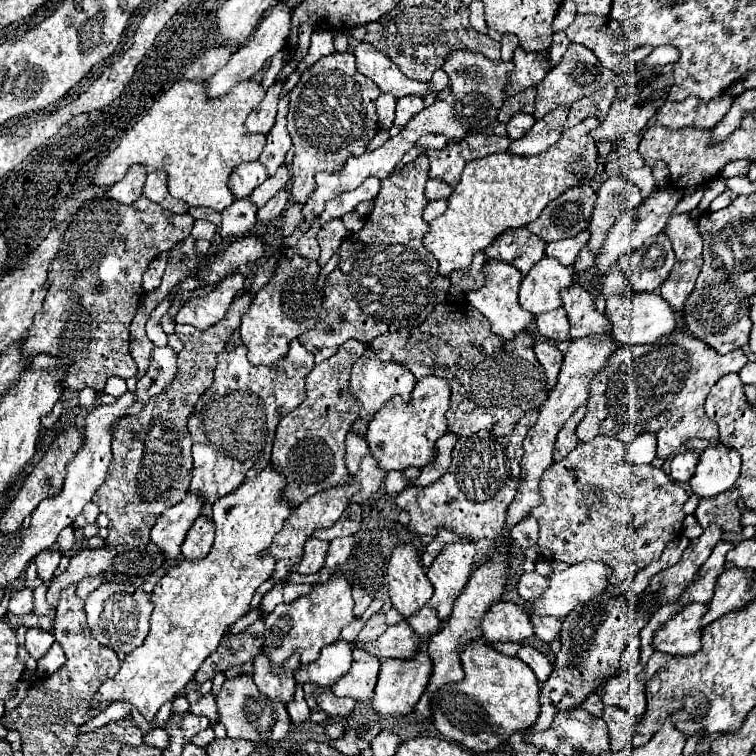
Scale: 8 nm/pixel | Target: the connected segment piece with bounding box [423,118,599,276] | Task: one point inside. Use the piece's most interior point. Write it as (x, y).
(498, 192)

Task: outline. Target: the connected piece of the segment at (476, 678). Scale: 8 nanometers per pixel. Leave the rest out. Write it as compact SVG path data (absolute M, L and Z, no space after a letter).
M477 638L461 652L461 666L465 672L461 682L443 684L431 694L431 720L447 740L473 752L491 752L513 732L535 724L541 708L539 684L523 660L503 656L483 638Z

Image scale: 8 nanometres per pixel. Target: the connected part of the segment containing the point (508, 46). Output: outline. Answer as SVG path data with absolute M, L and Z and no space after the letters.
M505 34L505 36L501 38L501 60L505 60L505 62L513 60L513 50L515 50L517 46L519 46L517 36L515 36L515 34Z

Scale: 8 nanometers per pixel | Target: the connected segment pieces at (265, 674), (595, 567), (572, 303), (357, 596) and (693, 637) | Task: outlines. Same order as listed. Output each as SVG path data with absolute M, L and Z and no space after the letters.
M261 650L253 662L253 682L255 686L267 694L283 700L285 704L293 700L295 692L295 668L299 666L299 652L287 658L283 664L271 664L271 660Z
M579 562L579 564L573 564L569 566L567 570L563 572L553 572L549 576L551 584L549 588L545 590L543 598L533 602L533 608L527 608L525 606L525 612L527 614L549 614L549 616L555 616L559 620L565 620L565 616L569 612L573 612L577 606L593 600L595 596L603 594L603 590L609 586L609 576L611 576L611 568L603 562Z
M575 282L561 290L561 300L571 322L571 338L605 334L605 324L609 324L609 320L595 310L593 296L585 288Z
M353 588L353 600L355 600L355 616L363 616L373 598L361 588Z
M689 604L665 626L655 632L655 650L673 656L695 654L701 650L701 618L707 614L707 604Z

